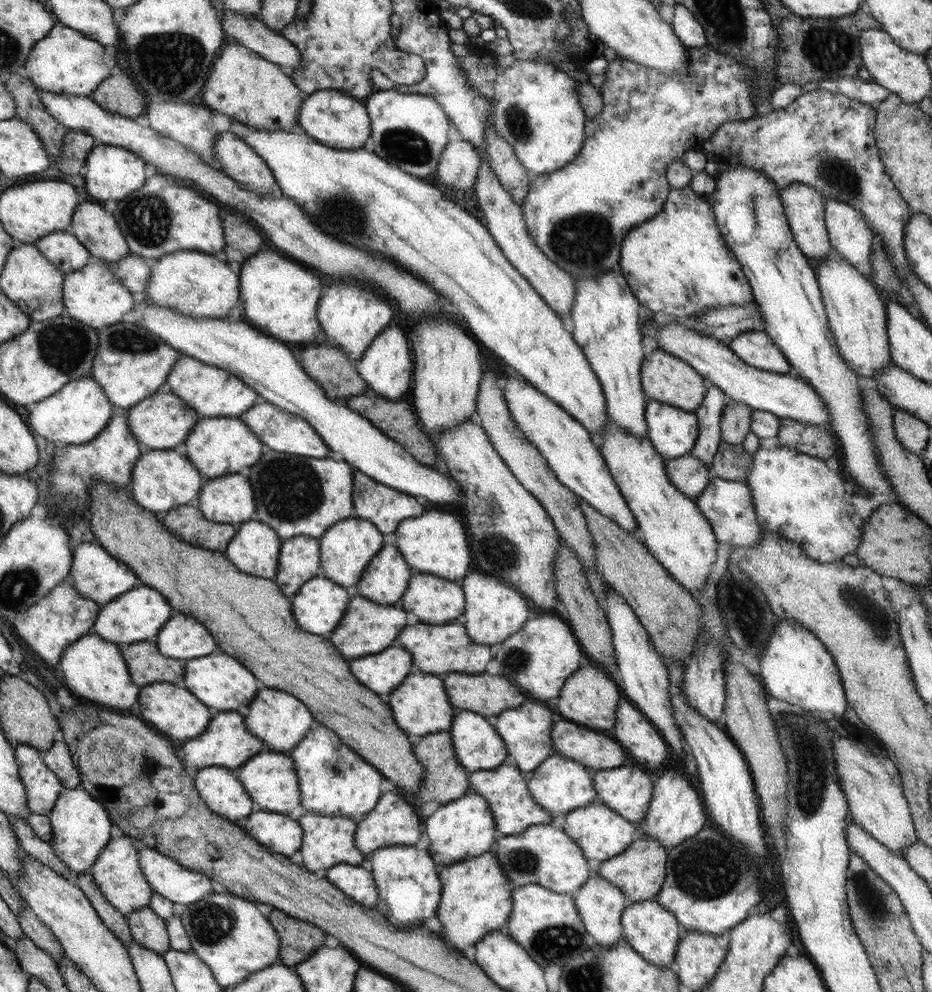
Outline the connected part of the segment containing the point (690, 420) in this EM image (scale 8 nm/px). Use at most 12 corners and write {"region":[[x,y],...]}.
{"region":[[648,398],[647,439],[664,458],[693,450],[694,412]]}

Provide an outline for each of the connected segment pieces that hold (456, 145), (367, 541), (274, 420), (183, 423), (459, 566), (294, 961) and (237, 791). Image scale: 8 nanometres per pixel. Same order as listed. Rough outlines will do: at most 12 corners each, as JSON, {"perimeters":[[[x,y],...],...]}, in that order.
{"perimeters":[[[449,142],[435,181],[450,188],[475,186],[480,150]],[[358,516],[319,539],[323,576],[353,589],[386,536]],[[267,401],[240,415],[276,452],[333,456],[301,416]],[[166,388],[126,413],[145,450],[180,449],[199,419]],[[432,510],[403,520],[395,544],[415,572],[462,578],[464,524]],[[272,909],[282,941],[279,959],[291,968],[311,958],[327,936],[322,928]],[[202,768],[208,809],[239,823],[257,809],[236,771]]]}

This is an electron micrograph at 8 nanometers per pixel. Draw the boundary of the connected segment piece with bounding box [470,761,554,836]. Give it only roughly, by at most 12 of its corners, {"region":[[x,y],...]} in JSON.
{"region":[[507,761],[471,774],[502,835],[554,818],[536,805],[528,775]]}

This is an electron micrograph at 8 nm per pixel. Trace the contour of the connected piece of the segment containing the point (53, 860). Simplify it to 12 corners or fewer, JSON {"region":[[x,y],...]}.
{"region":[[12,818],[21,848],[69,881],[74,872],[53,854],[22,818]]}

